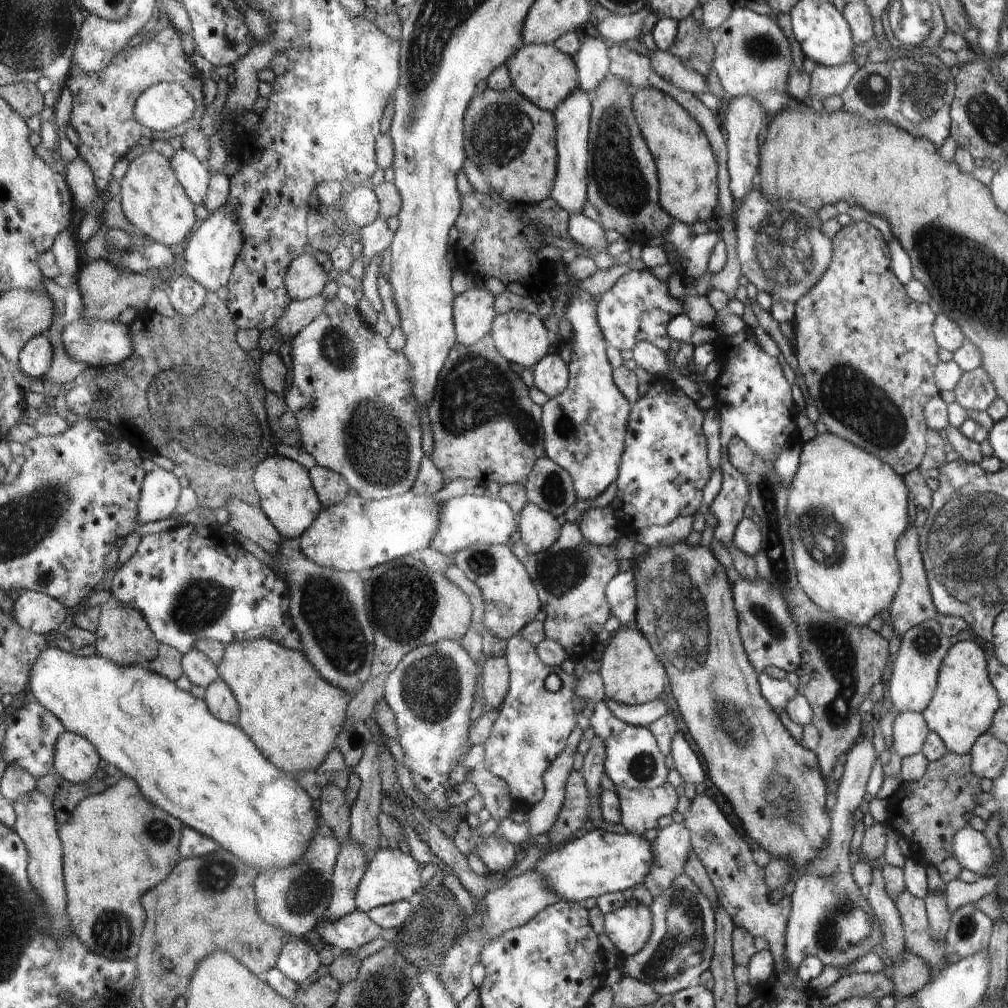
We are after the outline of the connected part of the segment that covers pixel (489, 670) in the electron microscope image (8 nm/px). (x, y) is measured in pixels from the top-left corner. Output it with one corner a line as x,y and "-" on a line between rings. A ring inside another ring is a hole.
488,656
480,678
483,702
488,702
493,709
499,709
509,691
509,666
506,658

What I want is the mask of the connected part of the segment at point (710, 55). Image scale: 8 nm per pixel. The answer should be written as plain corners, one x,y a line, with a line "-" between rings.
692,15
677,22
678,34
669,51
687,68
706,76
714,60
714,44

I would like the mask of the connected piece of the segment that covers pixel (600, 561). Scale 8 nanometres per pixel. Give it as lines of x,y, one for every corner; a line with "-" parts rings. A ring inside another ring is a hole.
568,520
564,523
559,540
543,553
527,550
518,529
507,545
527,567
528,574
534,579
535,589
539,591
540,602
543,602
546,612
543,622
545,638
558,642
573,663
576,663
576,658
588,656
612,612
607,589
619,574
620,559
617,559
615,545
594,546
588,542
588,538
584,538
580,526

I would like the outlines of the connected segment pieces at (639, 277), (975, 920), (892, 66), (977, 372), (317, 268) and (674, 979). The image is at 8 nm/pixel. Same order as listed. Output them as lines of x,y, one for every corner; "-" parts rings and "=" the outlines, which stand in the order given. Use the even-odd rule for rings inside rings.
649,269
630,270
620,276
598,304
599,327
607,346
619,351
632,350
638,342
649,342
667,353
671,339
667,333
668,322
683,312
683,305
668,293
667,282
652,275
=
974,904
956,908
951,914
950,926
945,936
948,951
953,951
962,959
987,950
993,924
990,916
976,910
=
926,55
924,58
896,58
886,62
867,62
860,67
852,76
850,84
846,86
841,97
844,101
842,108
848,114
860,114
862,118
871,119
872,122
884,121
895,123
908,132
920,138
926,138
940,146
950,132
950,102
954,96
954,76
950,74
950,68
944,66
936,55
=
982,366
964,371
960,382
952,392
954,392
954,400
966,410
986,411
998,396
991,376
=
305,252
291,262
285,283
292,300
303,301
319,296
328,280
323,264
=
682,872
665,892
653,898
650,908
652,934
638,954
620,956
621,972
654,986
660,997
700,984
700,974
709,969
715,945
715,916
708,898

